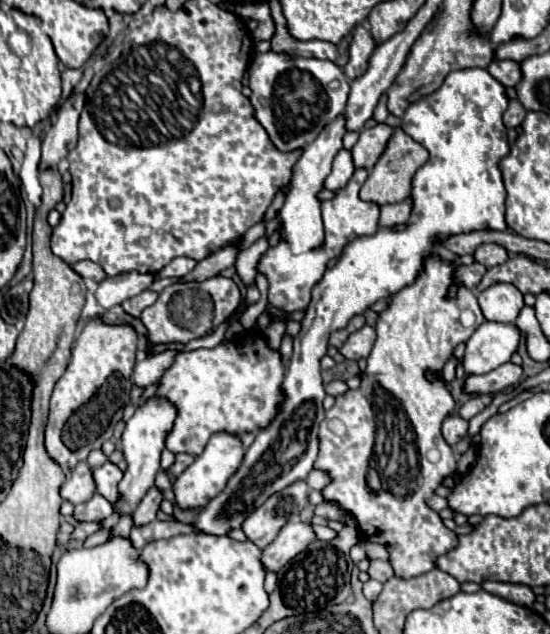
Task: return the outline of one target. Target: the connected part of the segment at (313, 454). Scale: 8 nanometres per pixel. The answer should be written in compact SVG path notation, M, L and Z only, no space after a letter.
M469 67L469 69L459 69L451 71L443 85L433 91L431 95L423 95L421 99L413 101L403 117L401 117L401 129L411 135L417 143L421 143L429 151L429 161L413 175L411 181L411 215L401 231L397 229L379 229L375 235L369 237L359 237L351 241L343 255L339 257L337 265L327 269L321 281L313 287L313 299L311 305L307 307L303 327L299 335L293 339L293 355L289 361L289 369L283 381L283 395L285 401L279 409L279 415L275 421L261 429L255 435L253 445L247 449L245 459L237 473L229 479L227 487L211 499L211 503L199 513L197 521L193 523L197 531L201 533L211 533L211 535L227 535L229 529L239 529L243 519L259 505L263 505L273 493L293 485L295 481L307 479L309 471L313 469L313 463L317 459L317 429L319 423L323 421L323 399L325 399L325 389L321 383L321 367L319 359L327 353L327 339L333 331L347 327L349 319L353 315L365 313L375 301L379 299L389 299L403 287L411 285L417 275L423 271L423 263L429 255L439 255L441 245L459 233L471 233L471 231L505 231L505 197L507 191L503 187L501 171L499 171L499 161L509 153L509 141L507 141L507 129L503 125L503 111L507 109L507 95L505 87L491 77L487 69L481 67Z

